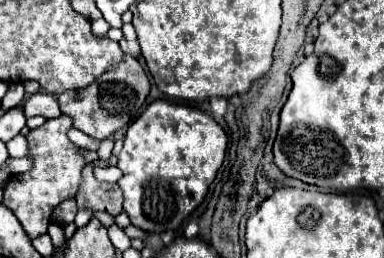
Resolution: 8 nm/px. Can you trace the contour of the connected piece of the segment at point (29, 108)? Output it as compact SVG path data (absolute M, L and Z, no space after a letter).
M37 92L37 94L33 94L21 108L23 108L23 114L25 114L27 118L31 118L31 116L59 118L59 116L61 116L57 98L55 98L53 94L47 94L47 92Z

